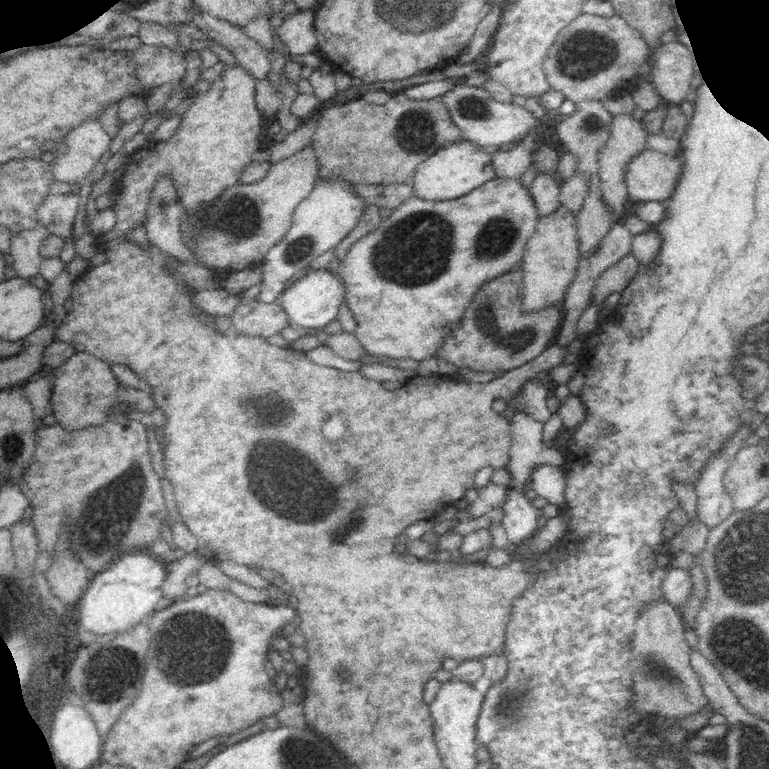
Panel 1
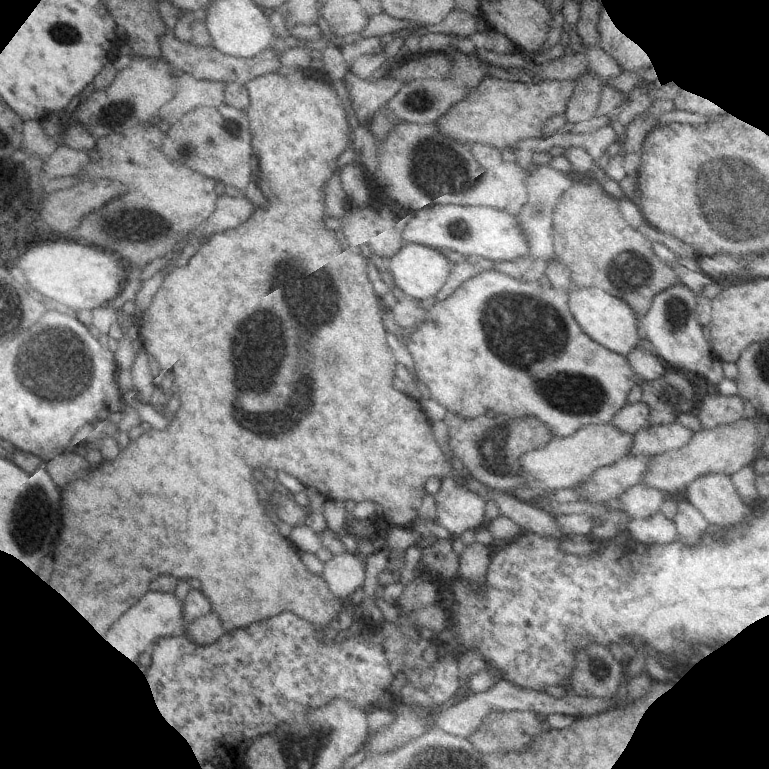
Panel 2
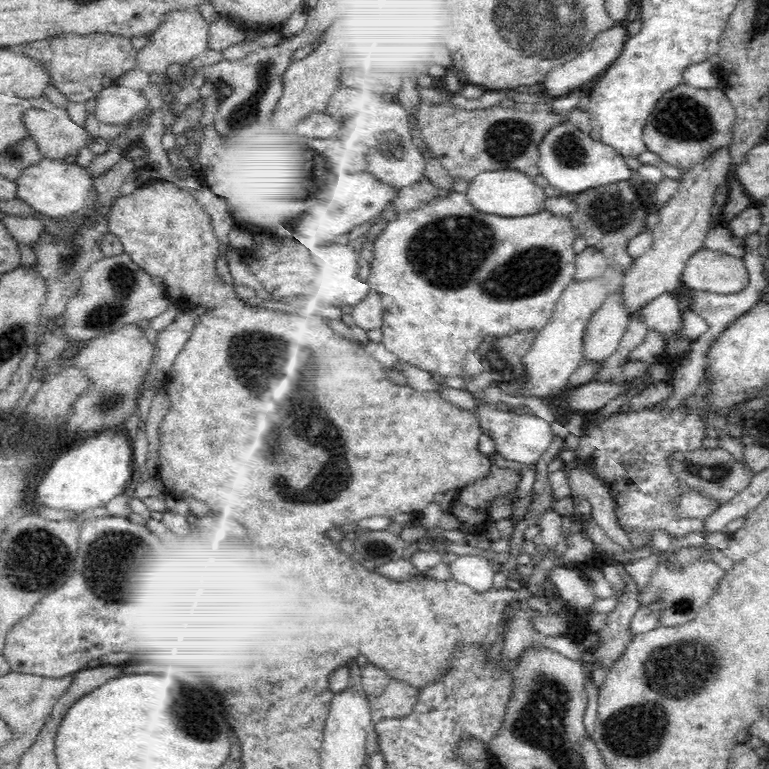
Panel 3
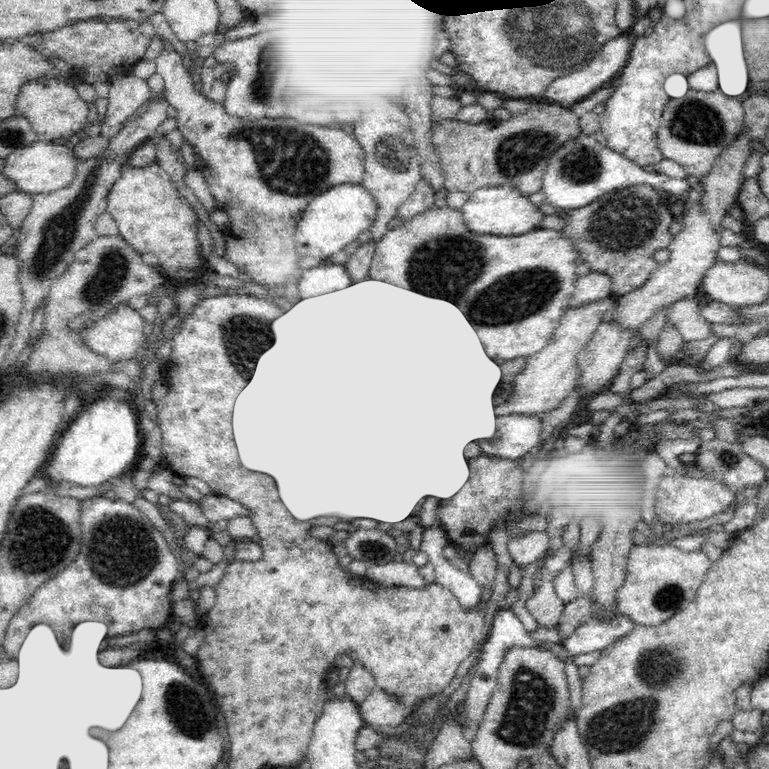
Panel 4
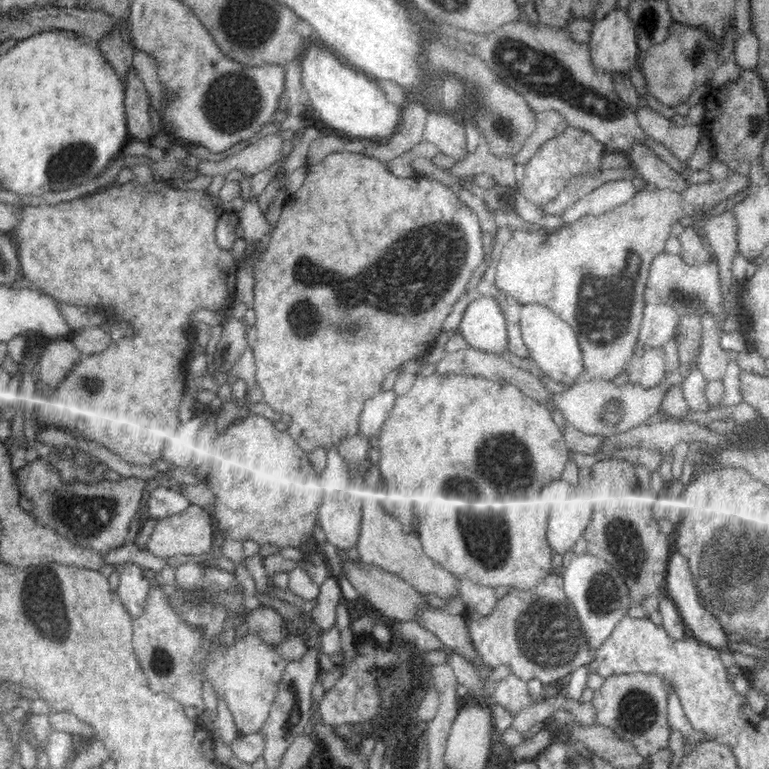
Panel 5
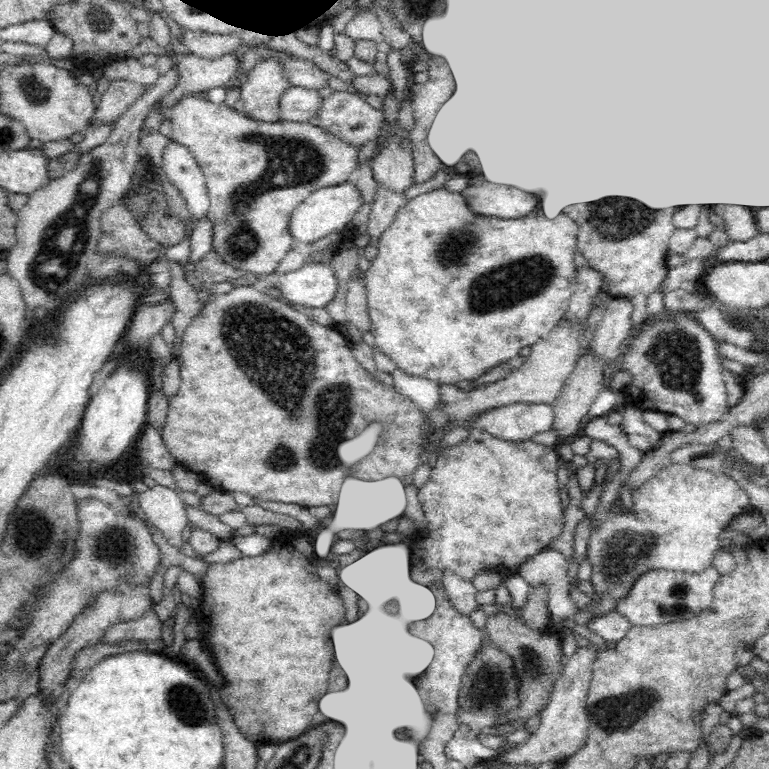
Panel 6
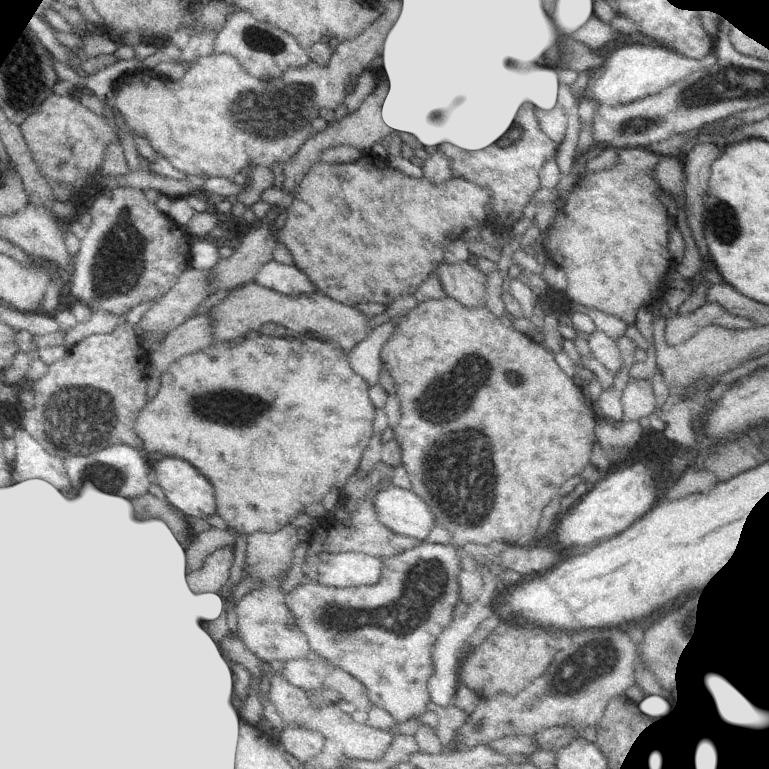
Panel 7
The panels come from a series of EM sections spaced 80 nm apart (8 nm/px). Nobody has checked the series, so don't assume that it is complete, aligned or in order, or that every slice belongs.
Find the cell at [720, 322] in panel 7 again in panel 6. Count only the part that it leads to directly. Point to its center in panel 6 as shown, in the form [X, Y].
[149, 626]

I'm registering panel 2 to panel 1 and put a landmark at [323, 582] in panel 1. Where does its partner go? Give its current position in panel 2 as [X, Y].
[192, 434]

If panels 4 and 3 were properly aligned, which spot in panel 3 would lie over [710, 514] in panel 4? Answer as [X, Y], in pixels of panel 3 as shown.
[707, 514]

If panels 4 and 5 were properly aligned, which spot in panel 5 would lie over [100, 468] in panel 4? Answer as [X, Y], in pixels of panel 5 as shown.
[309, 87]

